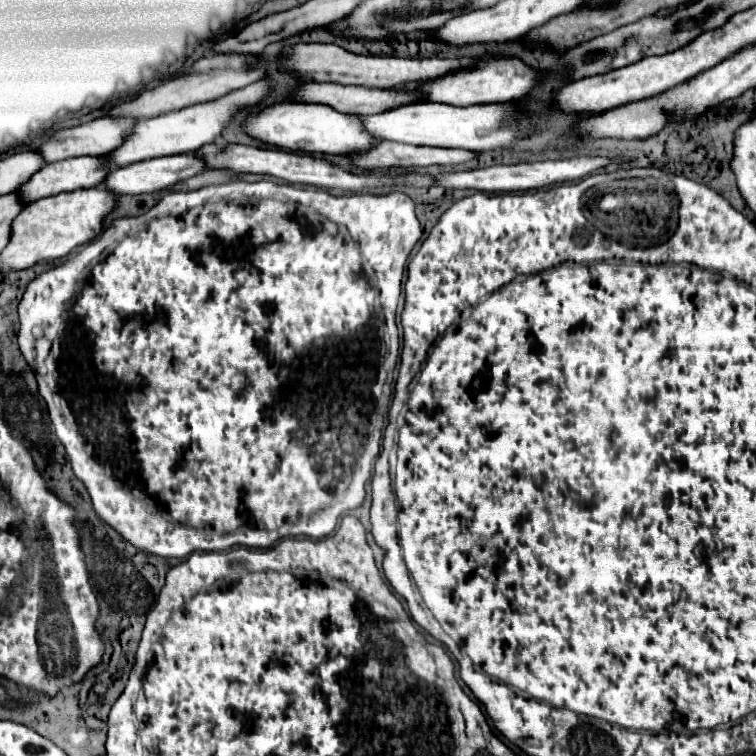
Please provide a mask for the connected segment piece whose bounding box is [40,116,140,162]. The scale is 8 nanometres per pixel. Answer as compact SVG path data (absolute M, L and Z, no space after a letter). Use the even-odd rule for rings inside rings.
M102 116L96 118L92 122L80 124L76 128L68 128L68 130L60 130L56 132L46 144L40 146L40 152L44 154L46 162L58 162L58 160L66 160L66 158L74 158L74 156L104 156L114 152L114 148L118 148L126 136L132 132L132 128L138 124L138 118L120 118L120 116Z

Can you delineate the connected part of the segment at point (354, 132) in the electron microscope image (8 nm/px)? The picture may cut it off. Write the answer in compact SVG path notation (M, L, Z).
M276 104L266 108L262 114L246 120L246 132L264 144L276 144L278 148L292 152L314 152L314 154L354 154L368 152L378 146L382 138L366 134L364 124L354 114L342 114L326 104Z

